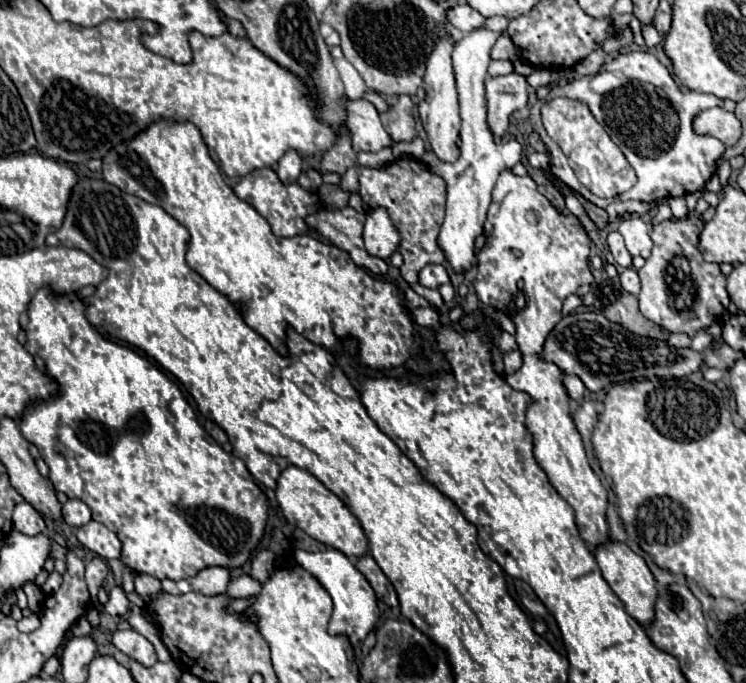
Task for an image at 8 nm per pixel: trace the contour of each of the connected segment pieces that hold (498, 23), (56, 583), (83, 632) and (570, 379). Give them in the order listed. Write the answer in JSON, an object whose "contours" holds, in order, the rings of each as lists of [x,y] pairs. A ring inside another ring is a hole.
{"contours":[[[[505,16],[485,18],[485,26],[487,26],[489,30],[493,30],[493,32],[503,32],[503,30],[507,28],[507,22],[509,22],[509,18],[505,18]]],[[[53,571],[49,574],[46,582],[41,586],[42,593],[45,596],[52,594],[53,592],[59,589],[59,586],[62,584],[62,575],[56,571]]],[[[81,616],[81,618],[73,624],[73,628],[71,628],[71,634],[73,634],[73,636],[91,636],[91,632],[93,632],[93,628],[91,628],[91,624],[87,622],[85,616]]],[[[563,374],[563,384],[565,384],[565,390],[567,394],[577,400],[577,402],[583,402],[583,394],[585,394],[585,386],[583,382],[577,378],[577,376],[567,376]]]]}

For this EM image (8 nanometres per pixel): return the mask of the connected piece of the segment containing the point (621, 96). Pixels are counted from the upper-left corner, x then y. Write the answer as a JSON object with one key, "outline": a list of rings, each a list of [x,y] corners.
{"outline":[[[599,70],[595,76],[581,76],[575,82],[555,88],[553,98],[571,98],[583,102],[595,120],[609,132],[627,162],[637,172],[635,200],[655,202],[661,198],[685,196],[701,190],[717,170],[717,160],[725,152],[725,144],[713,136],[699,136],[693,132],[693,116],[711,106],[723,106],[723,100],[713,94],[679,92],[671,80],[671,88],[657,88],[655,84],[631,80],[623,74]]]}

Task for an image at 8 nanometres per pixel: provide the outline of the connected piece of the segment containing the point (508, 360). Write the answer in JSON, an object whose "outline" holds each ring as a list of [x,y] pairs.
{"outline":[[[519,350],[507,352],[507,354],[503,356],[503,362],[505,362],[505,372],[507,372],[507,374],[517,372],[519,366],[521,366],[521,352],[519,352]]]}

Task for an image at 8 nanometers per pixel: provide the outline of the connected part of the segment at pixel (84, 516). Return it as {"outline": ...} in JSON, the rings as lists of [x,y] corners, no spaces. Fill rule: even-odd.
{"outline":[[[67,500],[63,504],[63,520],[69,524],[69,526],[83,526],[91,520],[91,510],[85,502],[81,500]]]}

